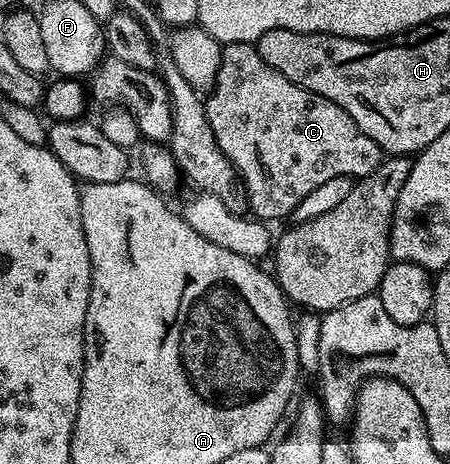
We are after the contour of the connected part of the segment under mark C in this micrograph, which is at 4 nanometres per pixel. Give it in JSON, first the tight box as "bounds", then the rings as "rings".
{"bounds":[203,44,383,222],"rings":[[[226,44],[222,47],[221,65],[217,70],[217,77],[211,91],[203,101],[207,122],[213,131],[214,140],[226,159],[233,164],[233,171],[239,177],[247,197],[248,211],[260,221],[272,222],[271,220],[281,220],[284,216],[290,217],[295,206],[299,206],[299,202],[303,202],[303,198],[307,198],[307,194],[311,194],[311,190],[323,186],[323,182],[340,176],[350,178],[366,176],[374,172],[383,159],[381,147],[371,138],[367,138],[367,134],[363,134],[363,130],[359,130],[359,126],[355,126],[355,118],[351,118],[351,114],[347,114],[347,110],[343,106],[335,106],[335,102],[331,102],[331,98],[323,98],[311,90],[303,90],[303,86],[295,86],[295,82],[283,78],[283,74],[279,74],[279,70],[271,70],[271,66],[267,66],[267,62],[263,62],[263,58],[259,58],[253,44]]]}

